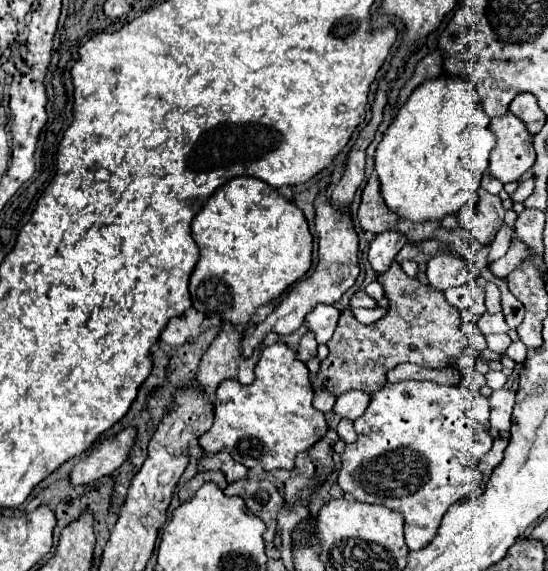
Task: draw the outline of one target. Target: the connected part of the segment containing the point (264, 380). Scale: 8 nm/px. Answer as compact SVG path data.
M276 342L262 350L254 374L256 380L250 386L242 386L234 378L220 382L214 400L214 424L198 442L208 456L226 450L236 462L248 468L290 470L296 454L308 450L324 436L324 430L328 430L324 414L312 406L314 392L310 372L306 364L296 362L294 350L284 342Z

